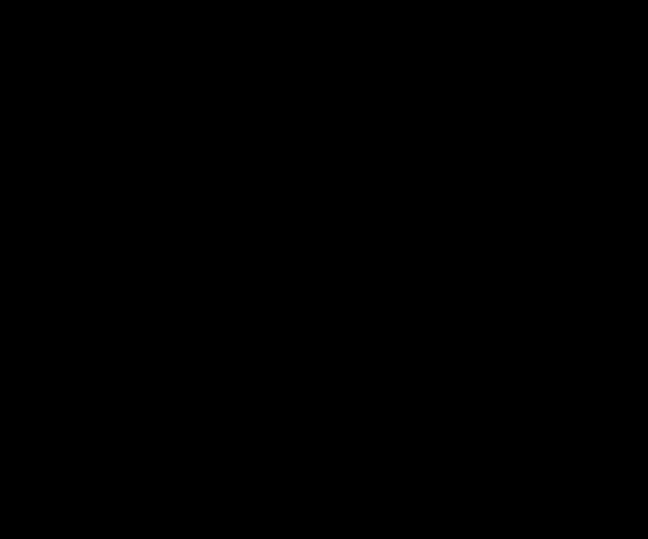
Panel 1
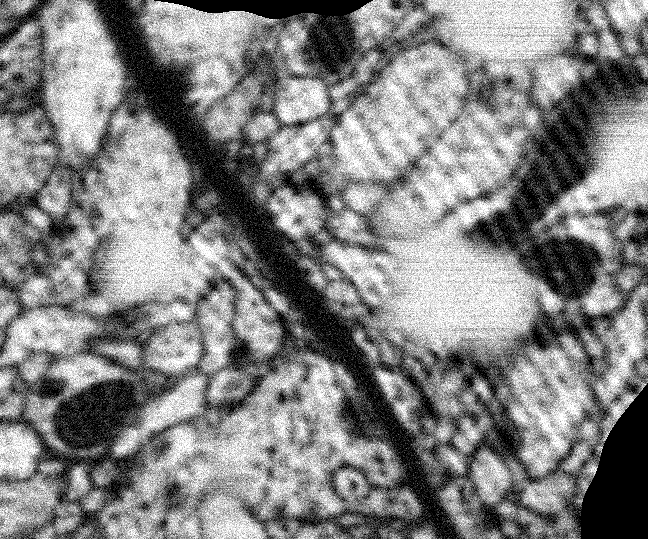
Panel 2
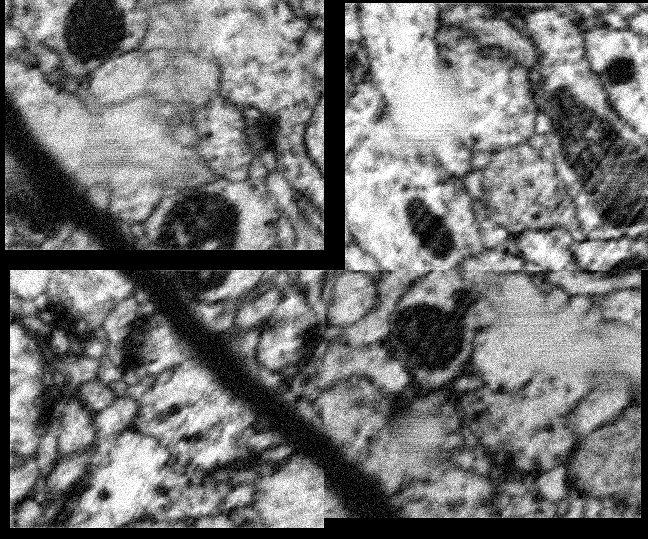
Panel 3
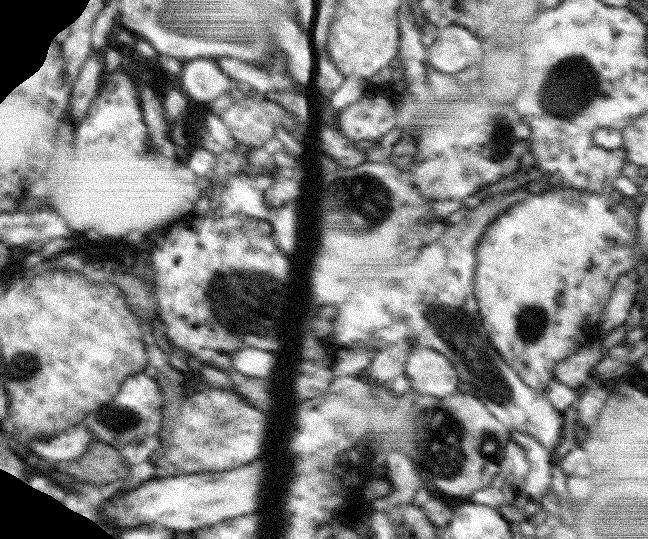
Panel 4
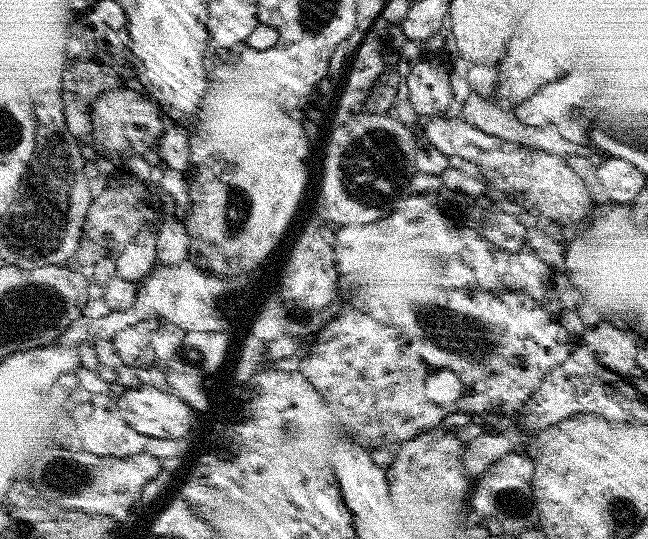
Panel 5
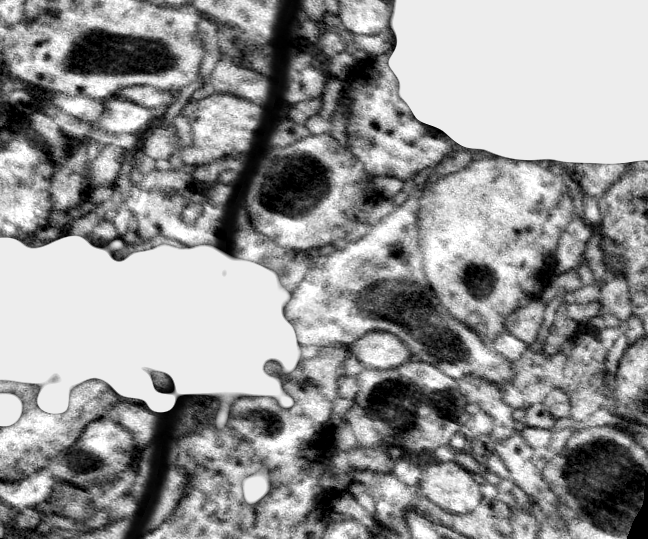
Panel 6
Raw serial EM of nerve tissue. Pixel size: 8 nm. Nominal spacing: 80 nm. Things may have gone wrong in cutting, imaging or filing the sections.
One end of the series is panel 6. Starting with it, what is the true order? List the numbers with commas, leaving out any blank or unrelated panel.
6, 4, 5, 2, 3

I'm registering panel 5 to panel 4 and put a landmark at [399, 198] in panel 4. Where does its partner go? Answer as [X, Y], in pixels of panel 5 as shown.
[345, 142]

